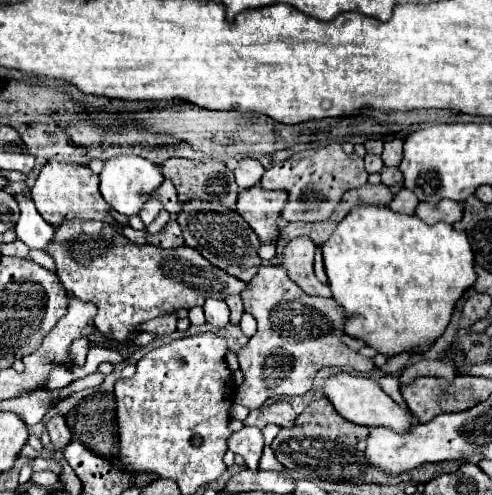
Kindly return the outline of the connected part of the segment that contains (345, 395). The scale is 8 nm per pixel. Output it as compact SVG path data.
M338 371L338 373L324 377L322 393L346 421L352 421L356 425L392 427L394 431L408 431L412 427L412 415L408 411L400 409L392 401L392 397L386 395L372 377L358 377L358 375L346 373L346 371Z

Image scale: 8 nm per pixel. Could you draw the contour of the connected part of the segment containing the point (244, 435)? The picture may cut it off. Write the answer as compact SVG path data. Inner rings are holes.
M244 427L242 431L232 433L228 437L228 447L230 447L230 451L234 451L234 453L244 457L248 469L256 471L260 455L262 455L262 449L264 449L262 431L258 427Z

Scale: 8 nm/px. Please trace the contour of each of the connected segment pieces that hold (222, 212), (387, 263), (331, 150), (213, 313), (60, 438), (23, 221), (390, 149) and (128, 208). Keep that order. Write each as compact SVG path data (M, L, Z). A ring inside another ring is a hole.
M190 199L188 203L182 203L182 211L178 213L178 225L184 233L184 243L200 255L204 255L214 267L220 267L232 277L238 277L242 281L250 281L252 275L256 275L262 259L258 257L260 241L256 233L248 227L248 223L232 209L222 207L220 203L202 201L202 199Z
M356 203L356 207L352 207L352 211L336 225L336 229L332 231L332 235L328 237L328 241L320 247L322 255L324 255L324 267L326 267L326 275L328 275L328 285L332 289L332 297L344 307L344 311L350 315L346 317L346 333L352 337L358 337L362 341L366 341L370 347L374 347L378 353L384 353L388 357L400 353L400 351L410 351L410 349L418 349L424 351L428 349L448 327L452 311L456 301L462 297L462 293L474 285L476 281L476 273L474 273L474 255L468 243L468 237L464 235L464 231L456 231L452 225L440 221L434 225L424 223L420 217L416 215L400 215L396 211L392 211L388 205L364 205L364 203Z
M330 143L300 159L288 159L272 165L260 179L262 189L280 189L288 193L282 217L286 221L326 221L336 209L346 189L356 189L368 181L364 161L356 153L344 153L340 143Z
M208 299L204 303L204 315L206 321L212 323L214 327L224 327L230 321L230 309L224 299Z
M54 415L54 417L46 423L46 429L48 429L48 435L50 435L52 445L54 445L56 451L60 451L60 449L72 439L64 415Z
M30 189L16 193L14 199L18 201L18 207L20 207L20 219L16 223L18 239L32 249L46 249L46 245L54 237L54 227L48 221L44 221L36 211L34 201L30 197Z
M390 139L384 143L384 153L382 153L382 161L390 167L390 165L400 165L402 161L402 139Z
M138 155L110 157L108 161L104 161L102 173L100 173L100 193L104 201L110 203L122 215L138 215L138 211L142 209L142 203L160 183L162 183L160 167L156 167L154 163Z

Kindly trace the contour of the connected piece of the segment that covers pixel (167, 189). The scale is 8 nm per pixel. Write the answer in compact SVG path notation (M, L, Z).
M164 179L164 183L162 183L162 185L156 189L156 193L152 193L150 197L152 199L160 199L170 213L178 213L178 211L180 211L176 191L174 191L174 187L172 187L172 183L170 183L168 179Z

